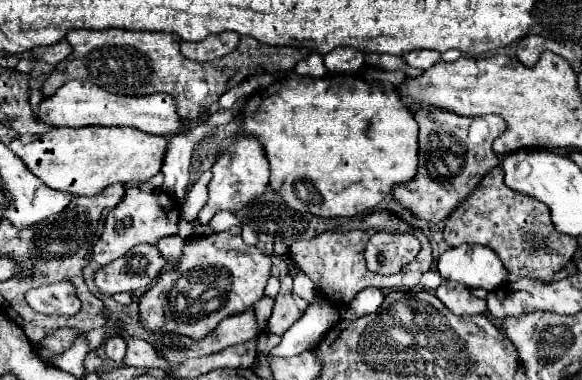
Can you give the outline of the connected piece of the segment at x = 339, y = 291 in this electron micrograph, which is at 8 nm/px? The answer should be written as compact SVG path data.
M372 212L362 218L352 220L344 232L324 232L310 240L294 242L290 246L290 258L310 276L310 280L316 284L318 292L332 304L352 302L356 298L356 294L368 286L376 286L376 288L412 288L412 286L416 286L420 282L420 276L426 270L430 270L430 264L432 264L432 248L428 244L428 238L418 230L418 240L422 246L418 256L410 264L406 264L404 270L400 270L398 274L382 276L382 274L372 274L364 262L364 248L368 244L368 238L374 232L406 234L406 232L414 232L414 228L388 212Z

